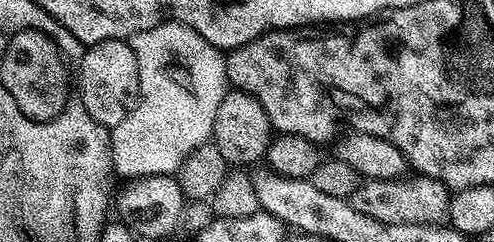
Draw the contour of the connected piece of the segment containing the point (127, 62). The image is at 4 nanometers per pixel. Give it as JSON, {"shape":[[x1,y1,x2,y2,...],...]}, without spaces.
{"shape":[[101,40,87,46,74,71,76,92,84,109,96,123,113,129,134,107,138,99,139,73,135,53,127,40]]}

